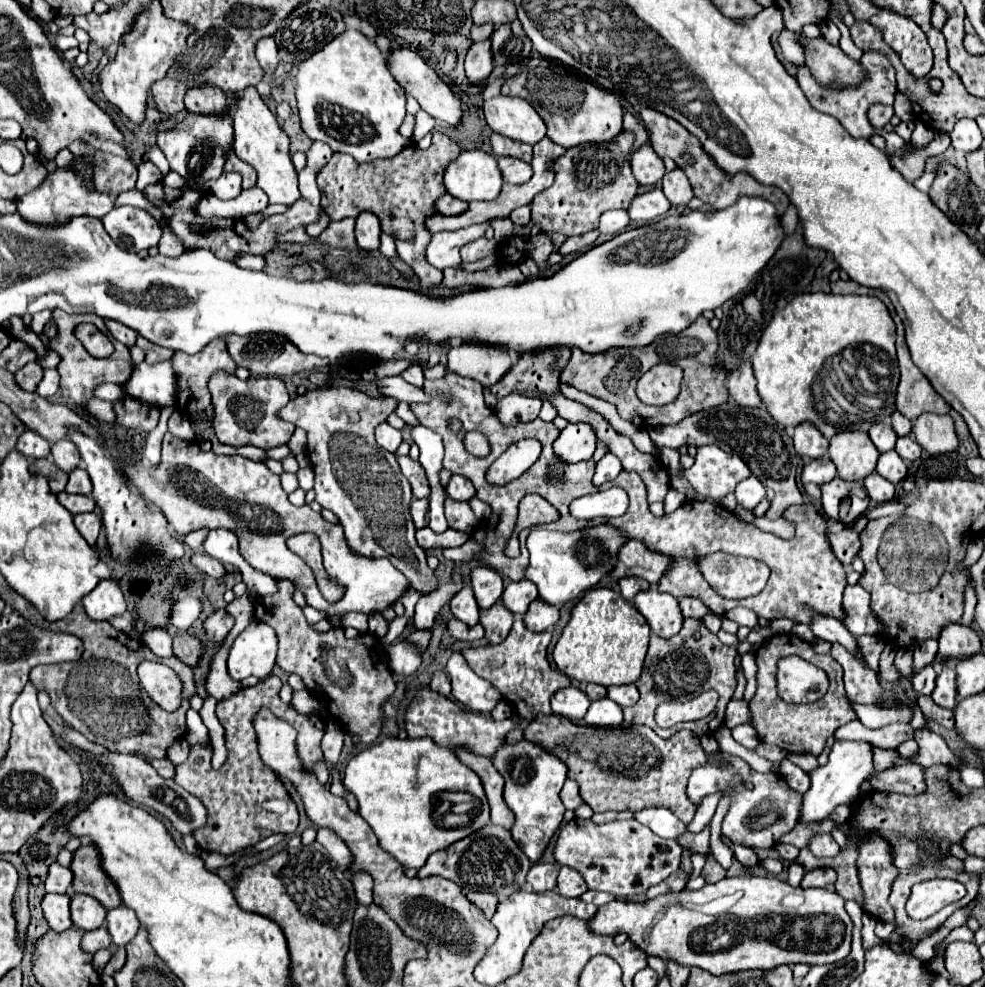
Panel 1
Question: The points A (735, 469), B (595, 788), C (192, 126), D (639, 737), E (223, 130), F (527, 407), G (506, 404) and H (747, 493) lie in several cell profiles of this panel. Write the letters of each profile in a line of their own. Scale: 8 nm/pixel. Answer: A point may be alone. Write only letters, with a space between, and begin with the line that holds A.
A
B D
C E
F G
H

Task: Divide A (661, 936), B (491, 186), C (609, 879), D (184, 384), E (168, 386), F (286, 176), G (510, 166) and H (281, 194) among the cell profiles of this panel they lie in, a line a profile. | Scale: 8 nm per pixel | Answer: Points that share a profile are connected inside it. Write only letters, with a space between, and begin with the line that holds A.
A
B
C
D
E
F H
G

